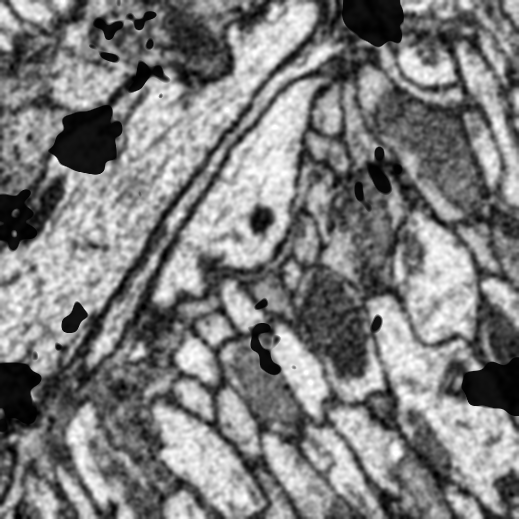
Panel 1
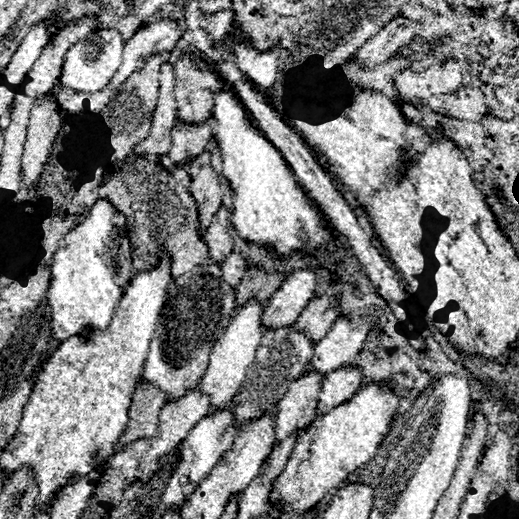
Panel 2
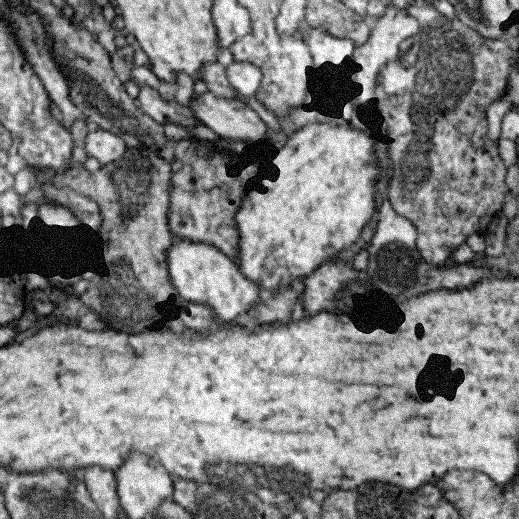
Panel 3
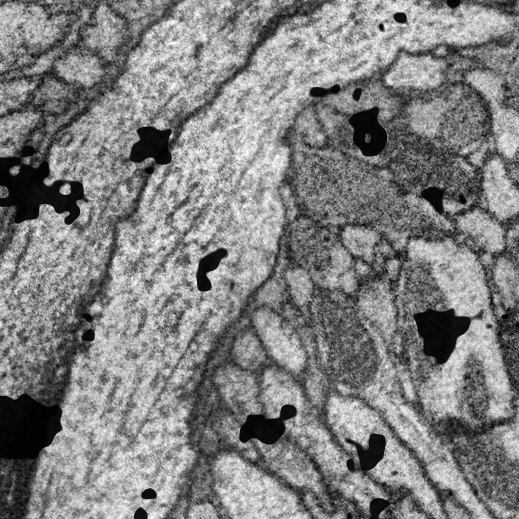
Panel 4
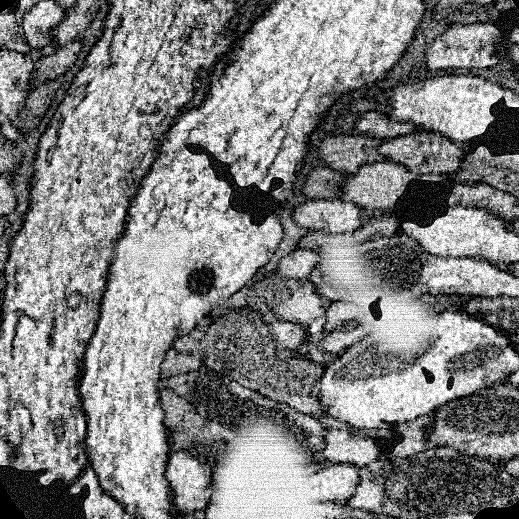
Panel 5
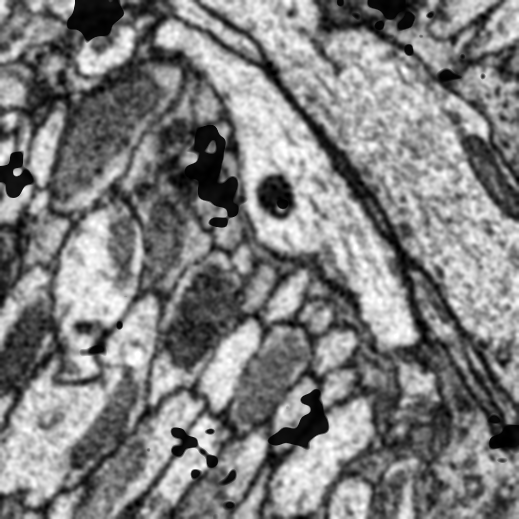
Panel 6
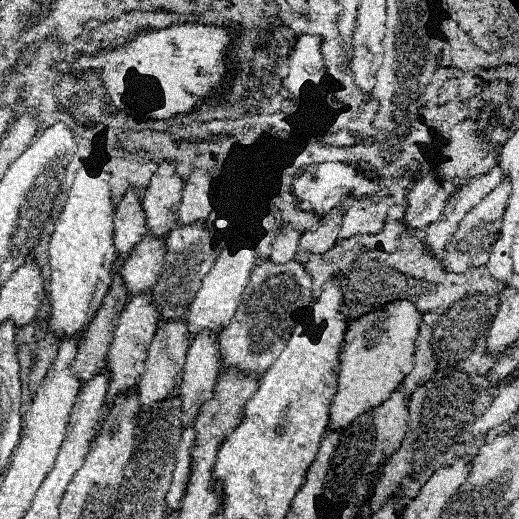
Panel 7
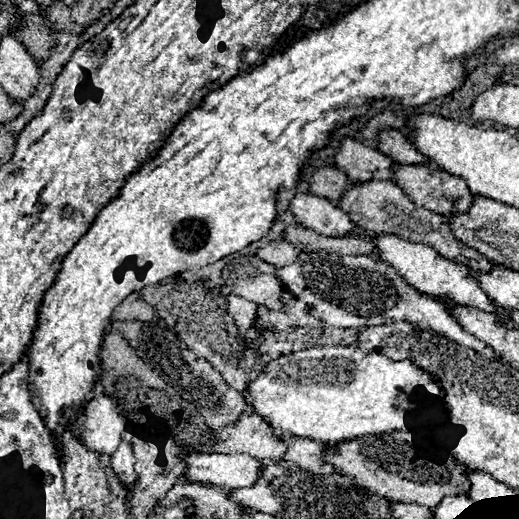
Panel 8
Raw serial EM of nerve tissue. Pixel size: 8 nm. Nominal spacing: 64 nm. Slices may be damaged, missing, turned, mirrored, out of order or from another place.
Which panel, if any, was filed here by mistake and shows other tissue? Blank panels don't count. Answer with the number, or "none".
3

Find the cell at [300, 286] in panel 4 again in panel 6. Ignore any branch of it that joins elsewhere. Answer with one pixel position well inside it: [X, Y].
[244, 261]

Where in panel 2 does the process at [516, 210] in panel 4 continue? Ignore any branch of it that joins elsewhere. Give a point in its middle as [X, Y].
[47, 117]

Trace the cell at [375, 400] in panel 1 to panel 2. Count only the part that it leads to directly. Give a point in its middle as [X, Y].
[148, 400]

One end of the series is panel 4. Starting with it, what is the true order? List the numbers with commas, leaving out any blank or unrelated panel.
4, 5, 8, 6, 1, 2, 7

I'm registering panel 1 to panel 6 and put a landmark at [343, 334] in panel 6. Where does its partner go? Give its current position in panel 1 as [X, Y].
[196, 359]

